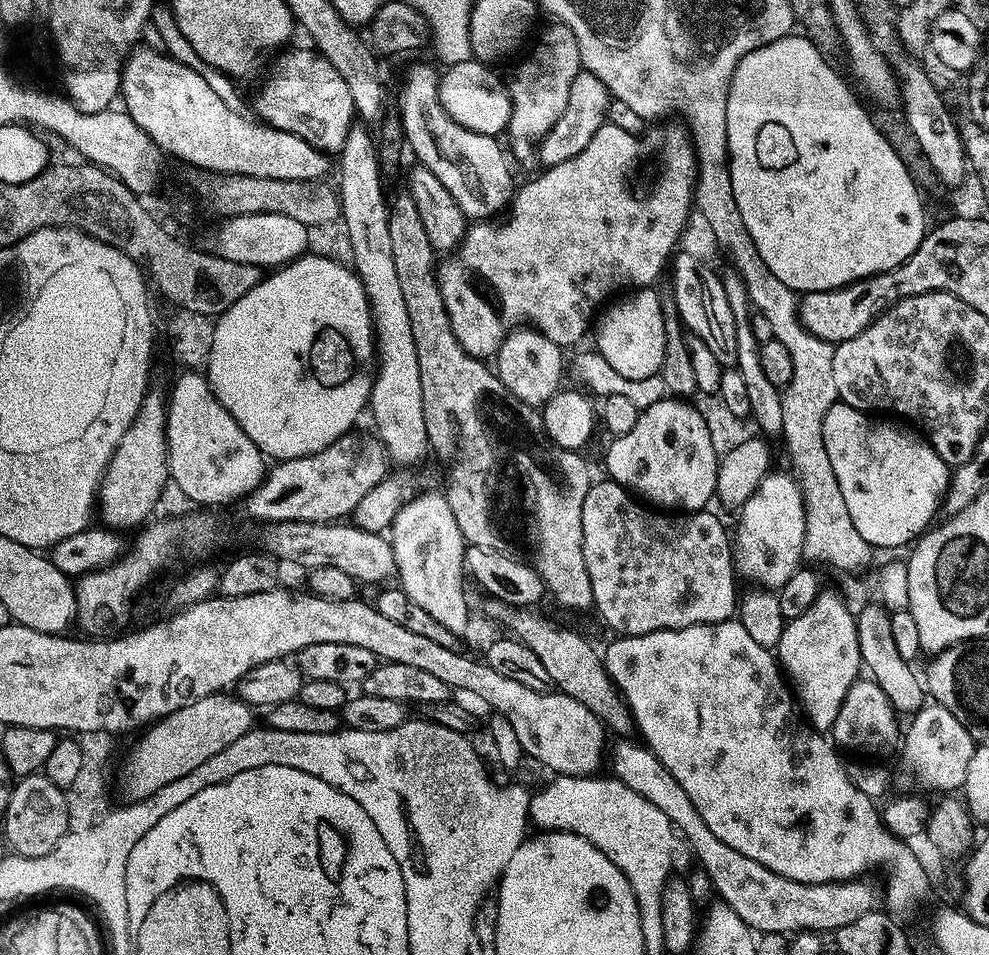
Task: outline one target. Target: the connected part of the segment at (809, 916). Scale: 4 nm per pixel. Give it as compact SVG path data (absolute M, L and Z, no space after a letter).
M622 738L611 749L610 764L612 760L615 779L623 782L627 788L634 790L635 793L641 794L647 801L654 803L654 806L658 806L670 818L672 824L681 832L681 835L686 836L695 856L702 862L701 869L712 881L715 893L719 894L717 897L723 903L730 905L731 909L752 928L753 933L762 936L790 936L802 932L834 934L840 931L842 927L850 926L852 922L864 918L866 914L877 911L879 907L878 892L874 885L868 883L870 882L868 880L848 881L840 884L798 883L792 879L782 878L781 875L774 874L773 871L768 870L761 863L752 858L746 858L744 854L728 847L717 835L713 834L710 826L707 826L693 802L690 801L686 790L683 790L672 772L662 766L661 760L651 752L651 749L639 743L637 743L638 745L632 744L632 742L631 739Z

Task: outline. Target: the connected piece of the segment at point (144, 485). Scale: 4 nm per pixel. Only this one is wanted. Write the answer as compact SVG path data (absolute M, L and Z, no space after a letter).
M154 390L147 393L138 418L130 426L126 438L122 438L110 466L104 472L98 493L98 516L105 520L101 521L109 529L139 529L155 510L156 503L163 498L164 491L170 488L168 401L169 397L165 393L164 396Z

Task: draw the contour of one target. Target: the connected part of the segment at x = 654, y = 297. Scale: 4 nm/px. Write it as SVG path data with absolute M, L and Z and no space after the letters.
M639 289L624 300L615 301L600 317L596 326L597 351L619 374L632 381L650 379L661 373L665 364L667 336L666 308L655 289Z

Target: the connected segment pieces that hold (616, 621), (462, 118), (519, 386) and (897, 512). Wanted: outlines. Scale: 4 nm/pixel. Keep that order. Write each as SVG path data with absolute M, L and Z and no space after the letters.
M604 478L601 484L600 481L593 483L590 494L586 494L582 530L586 570L590 570L595 611L600 611L601 618L621 637L677 632L707 624L727 624L737 615L738 568L734 563L734 540L712 510L665 514L645 506L615 480Z
M475 58L453 64L445 72L448 73L443 73L440 81L440 104L445 114L474 134L503 137L512 117L512 95L508 93L508 84L500 81L489 65L481 64Z
M517 330L500 347L494 360L494 371L503 382L504 388L516 397L521 405L545 406L561 391L560 383L564 380L564 356L562 349L550 342L548 336L535 330Z
M837 402L830 414L826 414L824 423L826 454L830 454L830 466L834 466L834 474L838 474L838 486L842 486L842 498L846 498L850 518L854 518L854 526L858 526L858 534L862 534L862 538L866 538L866 542L870 542L876 550L907 549L933 527L932 519L941 515L953 473L927 439L921 438L915 431L907 432L896 424L883 424L880 420L883 419L873 418L846 403Z

